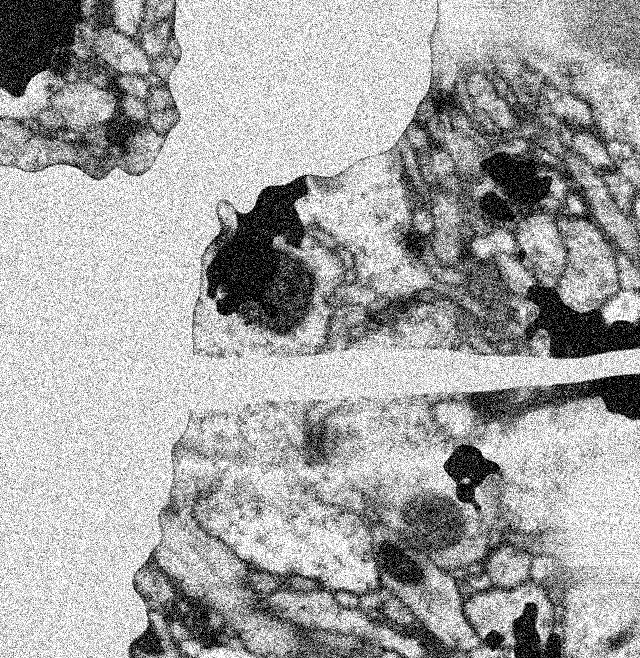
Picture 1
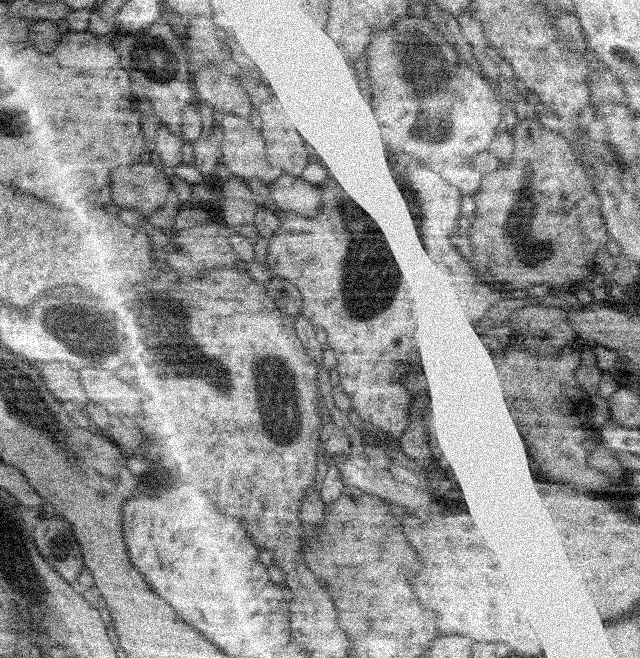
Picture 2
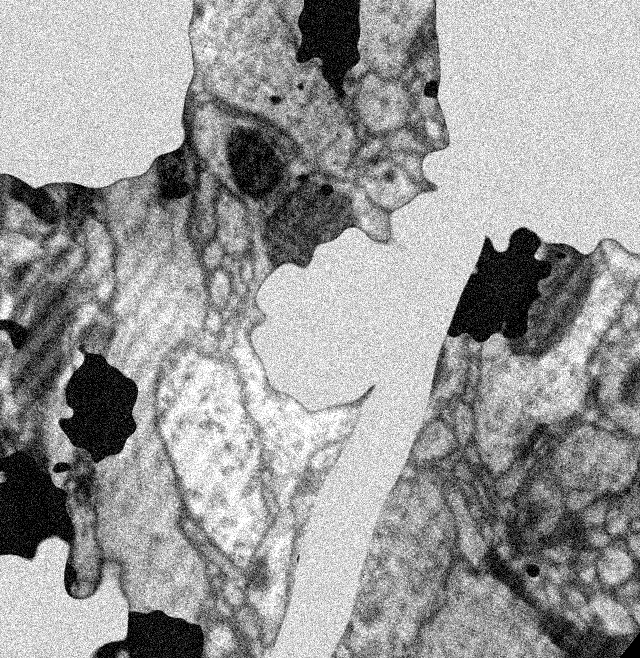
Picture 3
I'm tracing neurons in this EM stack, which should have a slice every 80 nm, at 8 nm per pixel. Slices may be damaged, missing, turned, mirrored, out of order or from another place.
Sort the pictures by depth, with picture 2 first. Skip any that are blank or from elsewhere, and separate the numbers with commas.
2, 3, 1

